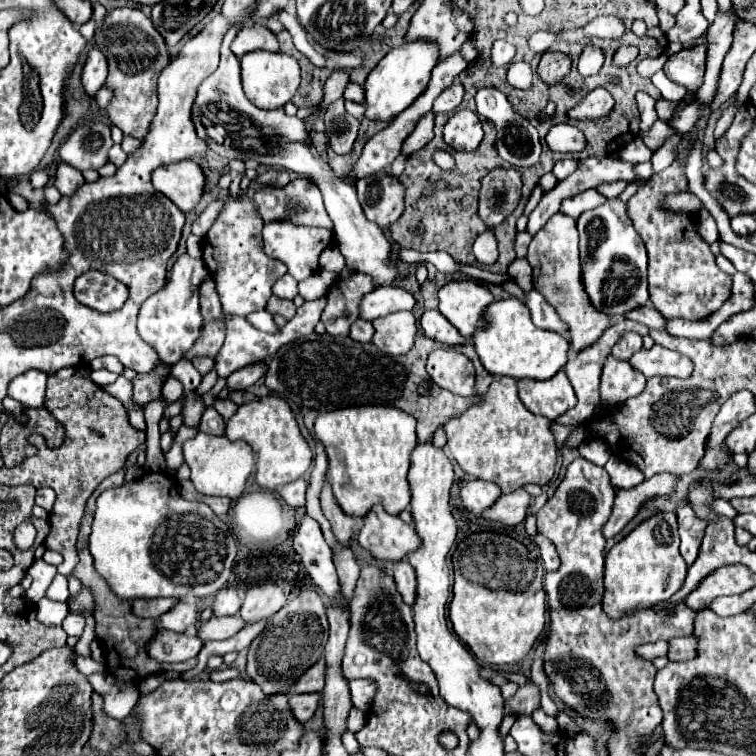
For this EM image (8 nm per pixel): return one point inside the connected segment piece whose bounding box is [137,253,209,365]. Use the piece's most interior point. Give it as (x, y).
(169, 321)

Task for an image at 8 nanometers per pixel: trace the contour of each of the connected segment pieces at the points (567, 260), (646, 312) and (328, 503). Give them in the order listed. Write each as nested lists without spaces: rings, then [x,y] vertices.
[[[555,213],[545,223],[545,227],[541,227],[539,233],[533,237],[527,251],[527,261],[533,267],[535,289],[547,299],[547,303],[551,303],[559,311],[559,317],[569,325],[571,345],[579,351],[595,343],[595,339],[599,339],[599,335],[609,327],[609,319],[607,315],[599,315],[599,311],[595,311],[595,307],[587,303],[587,295],[579,283],[581,267],[579,267],[577,243],[579,243],[579,235],[577,235],[575,219],[563,213]]]
[[[647,303],[645,307],[639,307],[635,311],[631,311],[631,315],[627,317],[631,321],[639,321],[643,325],[647,325],[649,329],[659,329],[659,331],[665,331],[665,319],[663,315],[659,315],[659,311],[655,311],[651,307],[651,303]]]
[[[329,483],[323,485],[323,491],[321,491],[321,507],[323,507],[323,513],[325,517],[329,519],[331,523],[331,529],[333,529],[333,535],[335,539],[343,545],[343,547],[349,547],[349,539],[351,539],[351,533],[353,533],[353,527],[355,527],[355,519],[345,515],[339,505],[335,503],[333,495],[331,495],[331,487]]]

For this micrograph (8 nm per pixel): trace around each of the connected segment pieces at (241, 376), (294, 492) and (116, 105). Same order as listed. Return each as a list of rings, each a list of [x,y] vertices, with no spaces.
[[[265,361],[247,365],[247,367],[231,373],[231,375],[227,377],[227,387],[229,387],[229,391],[237,391],[237,389],[245,391],[245,389],[247,389],[249,385],[253,385],[259,377],[263,377],[265,371],[267,371],[267,363],[265,363]]]
[[[297,479],[297,481],[293,481],[293,483],[289,483],[289,485],[285,485],[281,491],[279,491],[279,495],[281,495],[281,499],[287,503],[287,505],[291,505],[291,507],[305,507],[305,491],[307,491],[307,483],[305,483],[305,479]]]
[[[131,7],[109,11],[103,25],[95,31],[93,41],[109,61],[109,77],[105,81],[105,87],[113,91],[113,99],[107,105],[109,121],[125,135],[141,141],[157,109],[157,77],[167,63],[171,63],[169,47],[155,31],[151,19],[143,11]]]

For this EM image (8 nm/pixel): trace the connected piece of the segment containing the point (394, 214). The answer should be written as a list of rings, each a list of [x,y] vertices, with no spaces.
[[[373,175],[371,179],[361,179],[355,183],[359,193],[359,203],[369,221],[377,223],[381,229],[395,223],[403,213],[403,187],[397,179],[383,175]]]

